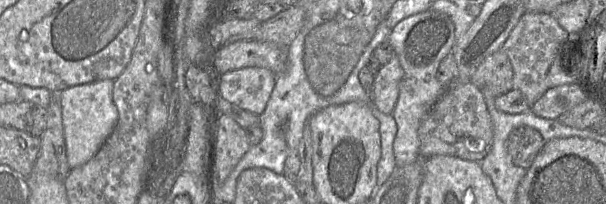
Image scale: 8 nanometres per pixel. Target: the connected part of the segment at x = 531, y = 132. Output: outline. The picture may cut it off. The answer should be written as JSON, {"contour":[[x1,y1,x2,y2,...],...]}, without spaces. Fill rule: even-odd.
{"contour":[[520,126,509,134,506,148,516,166,528,169,542,150,545,142,538,130,530,126]]}

